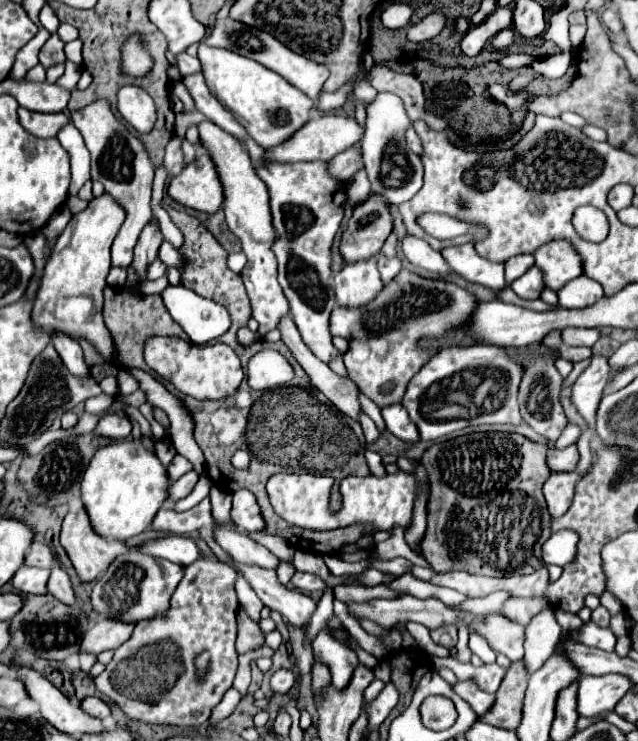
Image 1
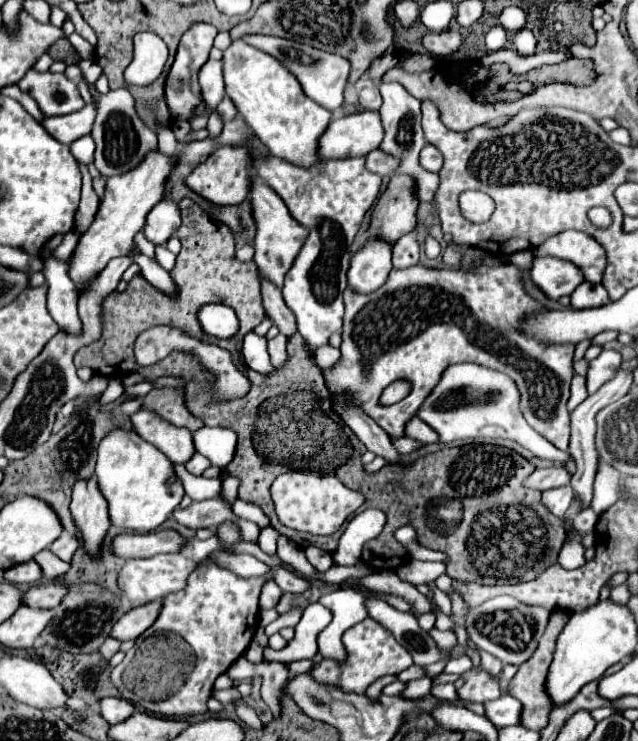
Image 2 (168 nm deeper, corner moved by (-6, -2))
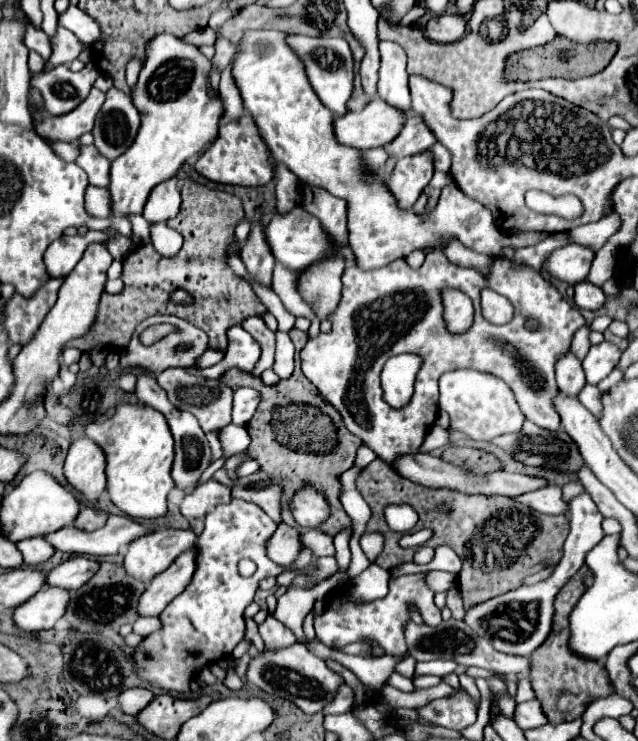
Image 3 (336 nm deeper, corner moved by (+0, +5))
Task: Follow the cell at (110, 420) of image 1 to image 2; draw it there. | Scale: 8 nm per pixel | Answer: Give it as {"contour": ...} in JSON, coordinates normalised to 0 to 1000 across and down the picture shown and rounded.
{"contour":[[[219,552],[213,560],[207,560],[207,576],[223,592],[251,603],[254,611],[273,625],[292,625],[304,614],[301,582],[273,576],[229,552]]]}

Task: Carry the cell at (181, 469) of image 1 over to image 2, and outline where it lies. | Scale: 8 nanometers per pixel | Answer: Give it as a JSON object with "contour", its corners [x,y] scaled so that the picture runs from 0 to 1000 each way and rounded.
{"contour":[[[304,611],[301,619],[298,619],[298,625],[292,625],[292,633],[295,633],[301,641],[317,641],[326,630],[329,630],[329,622],[326,622],[320,614],[313,614],[313,611]]]}

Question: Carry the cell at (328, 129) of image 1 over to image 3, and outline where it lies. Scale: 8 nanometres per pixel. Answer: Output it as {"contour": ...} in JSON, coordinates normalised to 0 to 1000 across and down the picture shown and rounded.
{"contour":[[[586,132],[571,148],[527,159],[524,170],[533,194],[580,202],[614,192],[630,178],[633,165],[627,146],[614,146],[614,140],[605,140],[599,132]]]}

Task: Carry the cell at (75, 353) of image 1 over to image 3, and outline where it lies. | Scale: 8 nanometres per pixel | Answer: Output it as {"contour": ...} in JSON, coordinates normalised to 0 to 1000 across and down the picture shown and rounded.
{"contour":[[[141,310],[135,318],[119,316],[119,318],[97,318],[97,321],[85,324],[69,343],[69,354],[72,354],[78,372],[82,375],[103,375],[107,367],[113,367],[113,362],[129,348],[135,332],[141,327],[150,327],[150,324],[166,327],[169,316]]]}

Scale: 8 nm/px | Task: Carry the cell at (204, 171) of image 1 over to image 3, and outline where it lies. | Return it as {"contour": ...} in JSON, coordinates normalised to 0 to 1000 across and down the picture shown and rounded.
{"contour":[[[382,154],[376,162],[364,162],[357,167],[345,170],[345,181],[335,189],[335,194],[320,205],[320,211],[307,219],[307,229],[345,248],[367,248],[367,251],[414,251],[429,240],[429,219],[420,208],[420,200],[404,184],[401,165],[395,162],[392,154]]]}

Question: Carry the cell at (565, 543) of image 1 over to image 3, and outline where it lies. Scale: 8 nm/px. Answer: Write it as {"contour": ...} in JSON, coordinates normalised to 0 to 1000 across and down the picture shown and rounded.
{"contour":[[[944,462],[925,470],[922,480],[915,483],[915,502],[918,502],[918,516],[922,518],[937,518],[944,510],[950,510],[962,494],[972,486],[972,470],[959,462]]]}

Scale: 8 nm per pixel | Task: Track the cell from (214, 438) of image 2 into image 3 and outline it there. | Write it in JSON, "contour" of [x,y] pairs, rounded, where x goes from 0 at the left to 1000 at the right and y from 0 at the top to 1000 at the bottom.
{"contour":[[[357,572],[354,578],[348,578],[345,580],[345,594],[348,594],[348,602],[351,602],[351,615],[354,618],[386,607],[389,599],[392,599],[389,580],[382,575],[370,575],[370,572]]]}

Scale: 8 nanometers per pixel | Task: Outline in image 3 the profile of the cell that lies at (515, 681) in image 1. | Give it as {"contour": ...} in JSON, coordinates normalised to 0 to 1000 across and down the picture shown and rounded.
{"contour":[[[897,780],[871,804],[871,829],[868,829],[868,845],[859,858],[859,864],[831,885],[834,888],[834,907],[831,920],[840,934],[840,942],[850,947],[853,964],[865,977],[875,974],[893,974],[909,969],[918,955],[956,937],[962,937],[959,920],[953,915],[953,907],[940,891],[915,891],[912,885],[903,885],[890,874],[890,831],[897,821],[903,818],[903,810],[918,799],[918,791],[909,780]]]}

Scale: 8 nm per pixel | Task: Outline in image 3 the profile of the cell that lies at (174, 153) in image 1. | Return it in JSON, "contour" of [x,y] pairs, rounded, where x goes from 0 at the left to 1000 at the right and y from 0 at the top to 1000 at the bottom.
{"contour":[[[345,51],[345,54],[339,57],[339,73],[335,73],[335,78],[332,78],[332,86],[339,86],[345,94],[351,94],[354,86],[364,84],[364,78],[370,76],[370,70],[373,70],[373,62],[370,62],[370,59]]]}

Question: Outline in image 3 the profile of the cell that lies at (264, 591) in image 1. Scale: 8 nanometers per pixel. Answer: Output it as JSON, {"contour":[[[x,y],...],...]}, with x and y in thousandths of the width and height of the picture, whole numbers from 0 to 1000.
{"contour":[[[172,696],[166,710],[147,718],[135,718],[119,710],[100,710],[66,726],[75,729],[91,745],[172,750],[191,745],[197,734],[204,734],[210,726],[229,718],[229,713],[223,713],[216,704],[197,696]]]}

